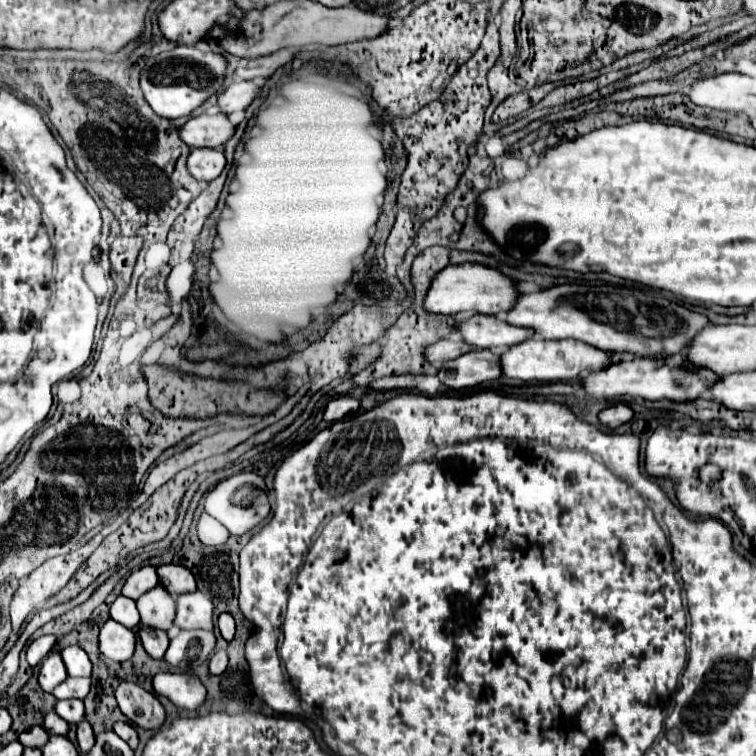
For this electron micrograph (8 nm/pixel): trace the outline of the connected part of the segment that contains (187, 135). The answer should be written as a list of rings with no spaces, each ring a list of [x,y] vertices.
[[[226,113],[198,115],[198,117],[192,117],[180,129],[180,137],[192,149],[196,149],[196,147],[220,149],[234,135],[234,131],[236,131],[236,127],[230,123]]]

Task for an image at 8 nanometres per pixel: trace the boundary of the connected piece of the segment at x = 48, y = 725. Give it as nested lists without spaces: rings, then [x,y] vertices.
[[[50,711],[50,713],[44,717],[44,729],[46,729],[50,735],[68,735],[70,725],[68,725],[66,721],[62,721],[62,717],[58,717],[54,711]]]

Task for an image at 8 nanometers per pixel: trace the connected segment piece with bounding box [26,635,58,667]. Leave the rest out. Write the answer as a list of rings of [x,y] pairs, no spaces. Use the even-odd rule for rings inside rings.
[[[42,635],[42,637],[38,637],[38,639],[34,639],[32,643],[30,643],[30,647],[28,647],[28,651],[26,651],[26,659],[28,659],[28,663],[32,665],[32,667],[36,667],[52,649],[54,649],[54,645],[56,645],[56,635]]]

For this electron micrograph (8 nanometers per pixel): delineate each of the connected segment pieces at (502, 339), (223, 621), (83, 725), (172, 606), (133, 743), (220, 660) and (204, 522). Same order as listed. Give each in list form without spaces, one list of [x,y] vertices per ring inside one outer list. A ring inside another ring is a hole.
[[[476,315],[468,321],[462,321],[458,325],[458,333],[462,333],[464,341],[474,349],[506,349],[534,337],[532,329],[510,325],[494,315]]]
[[[222,613],[222,615],[218,617],[218,627],[220,627],[222,637],[224,637],[226,641],[232,641],[232,637],[234,637],[236,633],[236,623],[230,613]]]
[[[80,721],[78,723],[78,745],[82,749],[82,753],[88,753],[94,747],[94,731],[90,727],[88,721]]]
[[[160,585],[148,593],[144,593],[138,601],[138,613],[140,613],[140,625],[168,631],[172,627],[174,615],[176,615],[176,601],[166,589]]]
[[[116,723],[114,725],[114,733],[120,735],[132,749],[138,747],[138,733],[136,733],[136,729],[130,723]]]
[[[216,651],[210,659],[210,673],[212,675],[222,675],[226,671],[226,665],[228,665],[226,651]]]
[[[202,513],[200,521],[198,521],[198,537],[204,545],[218,547],[218,545],[224,545],[228,541],[230,531],[220,521],[210,517],[208,513]]]

